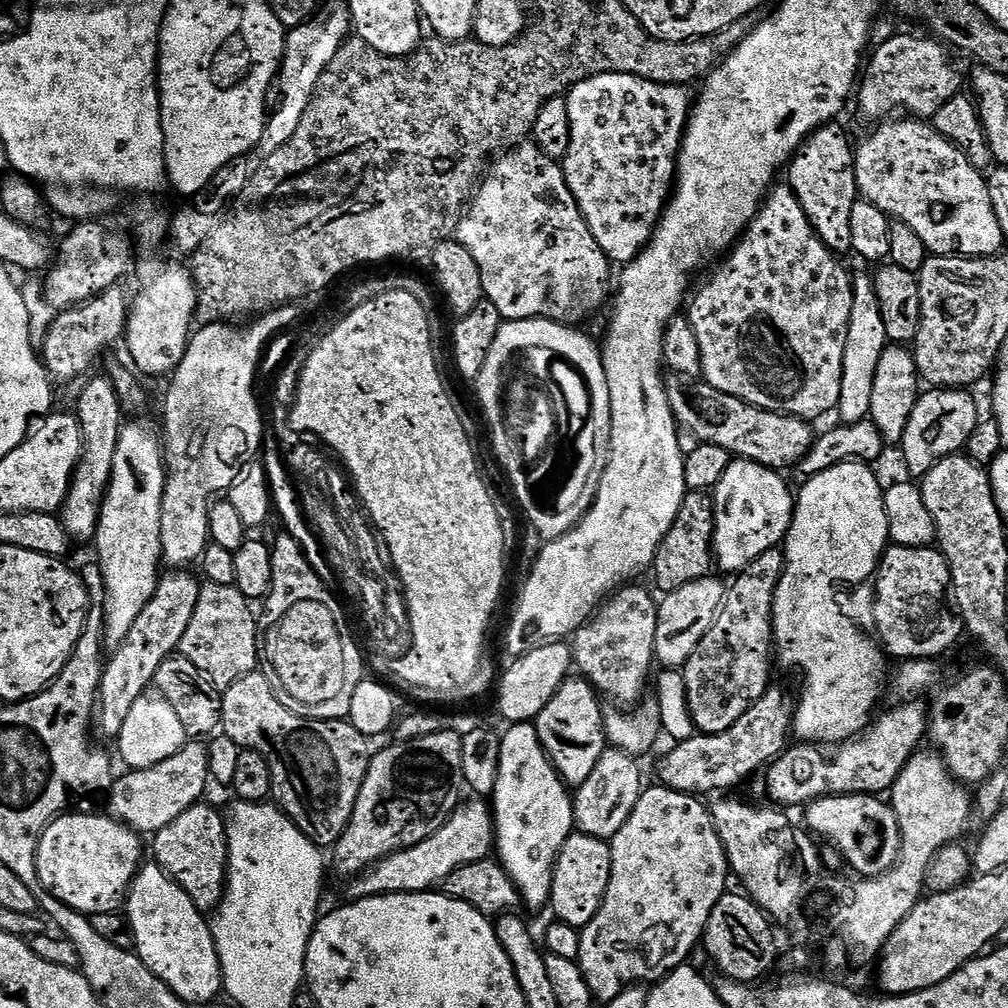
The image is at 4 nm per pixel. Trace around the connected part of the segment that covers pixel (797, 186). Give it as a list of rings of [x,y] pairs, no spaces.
[[[840,122],[825,124],[812,133],[787,165],[786,176],[787,172],[787,183],[796,193],[802,210],[806,210],[806,218],[810,218],[824,245],[837,254],[851,253],[850,214],[858,199],[856,154],[854,140],[852,144]]]

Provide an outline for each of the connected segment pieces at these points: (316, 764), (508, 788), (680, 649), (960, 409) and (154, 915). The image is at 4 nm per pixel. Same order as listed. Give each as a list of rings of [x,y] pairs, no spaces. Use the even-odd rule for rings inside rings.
[[[260,670],[223,689],[220,719],[223,735],[229,736],[241,750],[254,750],[262,754],[266,762],[270,762],[272,790],[277,797],[280,795],[278,804],[284,815],[294,821],[315,844],[335,846],[354,814],[362,782],[374,755],[373,749],[368,749],[369,737],[363,736],[347,719],[311,720],[286,710],[286,706],[278,702],[270,682]]]
[[[535,723],[513,724],[503,733],[500,745],[502,758],[498,766],[498,782],[490,797],[490,807],[496,822],[495,851],[498,859],[504,865],[508,876],[520,891],[520,897],[525,905],[540,908],[552,899],[552,879],[556,874],[556,860],[566,842],[574,835],[576,810],[574,796],[569,785],[560,779],[548,753],[540,744]]]
[[[709,574],[689,584],[684,584],[678,590],[667,593],[658,604],[658,630],[656,631],[655,663],[664,670],[683,669],[684,663],[698,650],[698,642],[714,626],[716,616],[724,607],[726,584],[715,580],[715,575]]]
[[[942,388],[925,391],[921,395],[898,445],[899,451],[904,451],[904,464],[912,475],[909,477],[922,478],[935,464],[942,462],[942,458],[957,455],[967,445],[970,434],[974,434],[982,420],[982,415],[968,394],[964,390]]]
[[[145,863],[132,879],[130,895],[126,901],[126,919],[136,940],[134,951],[157,978],[166,982],[166,986],[170,986],[175,996],[185,1000],[189,1006],[208,1004],[216,995],[221,995],[224,986],[224,975],[220,969],[211,923],[199,906],[188,897],[186,890],[182,890],[182,886],[178,886],[159,864],[148,863]]]

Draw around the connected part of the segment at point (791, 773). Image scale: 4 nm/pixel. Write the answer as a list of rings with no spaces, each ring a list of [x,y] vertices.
[[[912,698],[900,702],[897,708],[889,710],[885,716],[877,715],[867,728],[862,729],[856,736],[843,740],[841,744],[817,744],[815,742],[800,742],[789,747],[783,754],[768,765],[764,776],[764,788],[773,805],[783,806],[793,810],[801,804],[807,806],[813,800],[821,800],[827,796],[867,796],[869,794],[884,794],[896,784],[898,774],[910,762],[915,752],[921,751],[920,744],[930,732],[930,708],[923,699]]]

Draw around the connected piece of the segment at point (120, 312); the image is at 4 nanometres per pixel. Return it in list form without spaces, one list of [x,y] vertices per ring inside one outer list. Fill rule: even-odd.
[[[117,286],[106,290],[101,296],[96,296],[79,308],[59,313],[53,319],[42,345],[44,367],[53,381],[78,379],[111,344],[119,340],[121,343],[130,307],[129,293],[124,293],[122,289]]]

